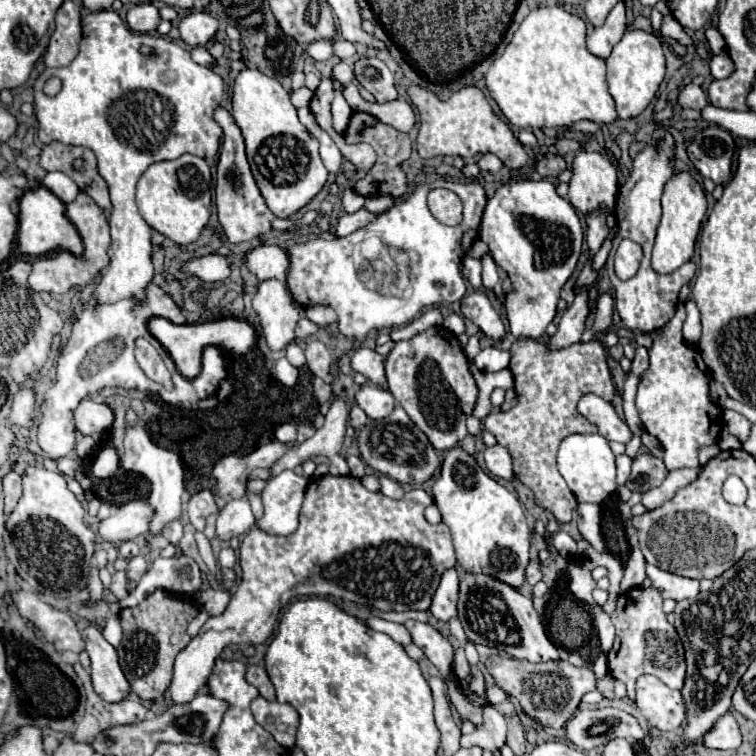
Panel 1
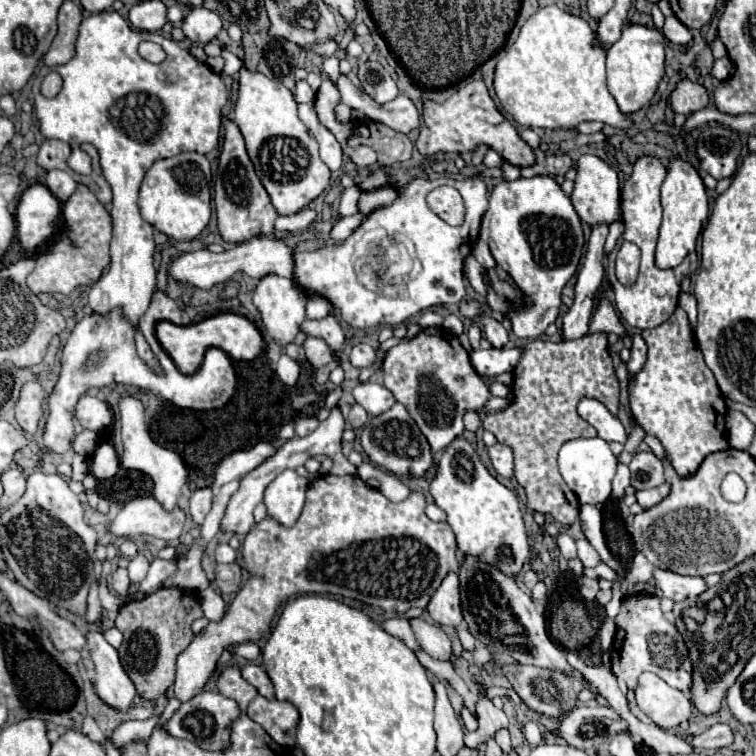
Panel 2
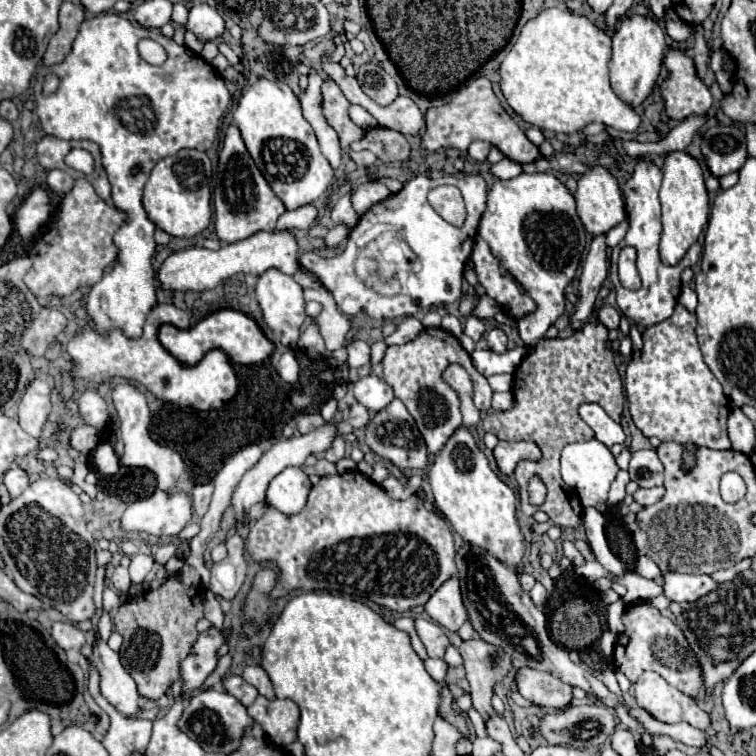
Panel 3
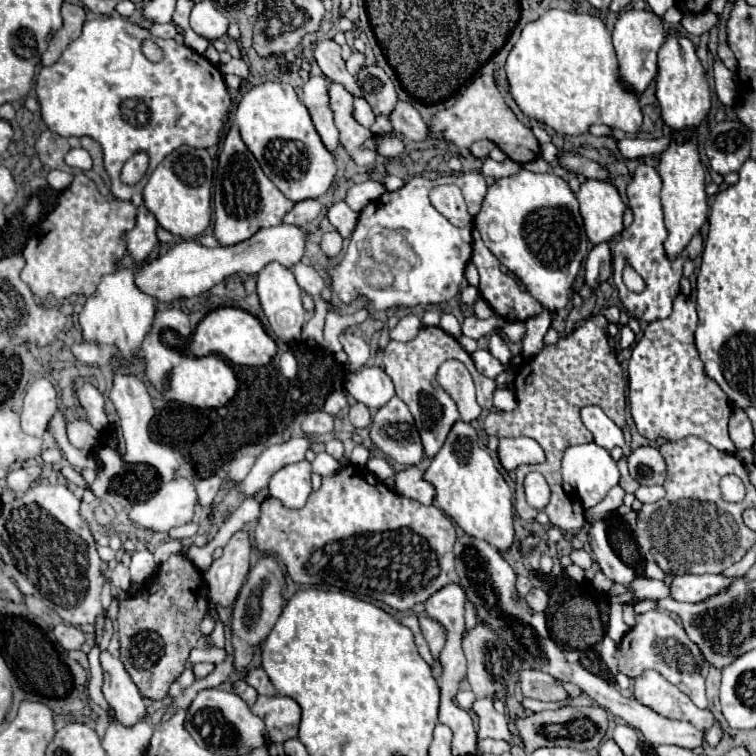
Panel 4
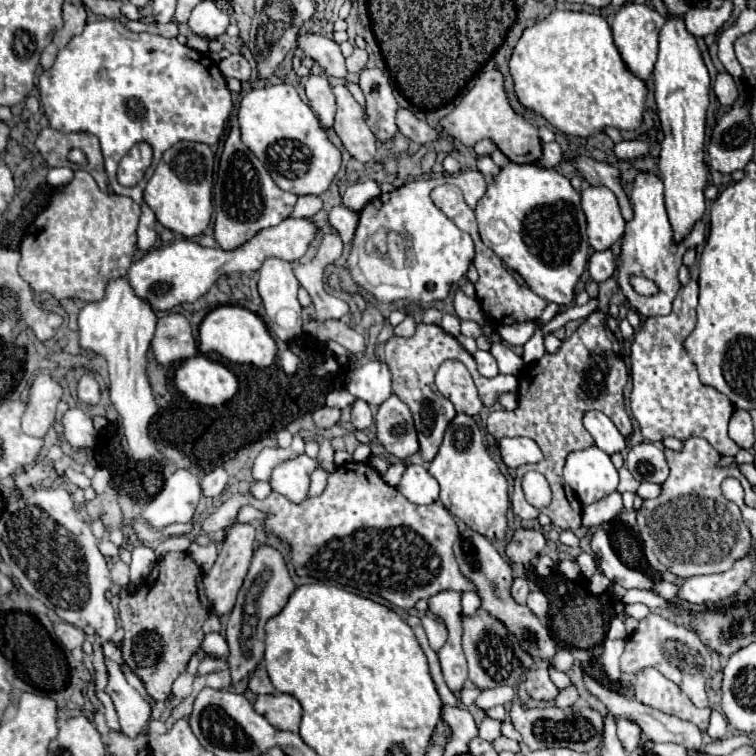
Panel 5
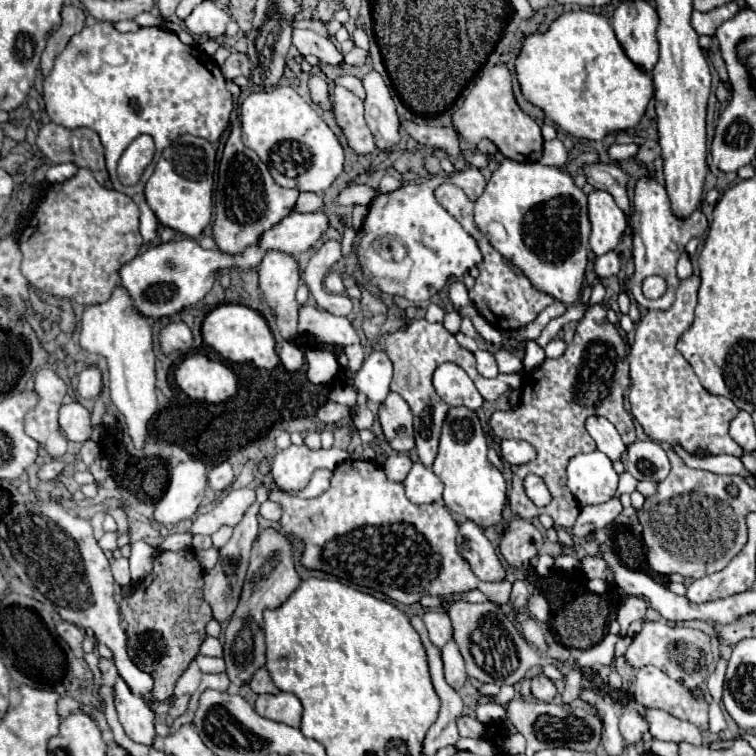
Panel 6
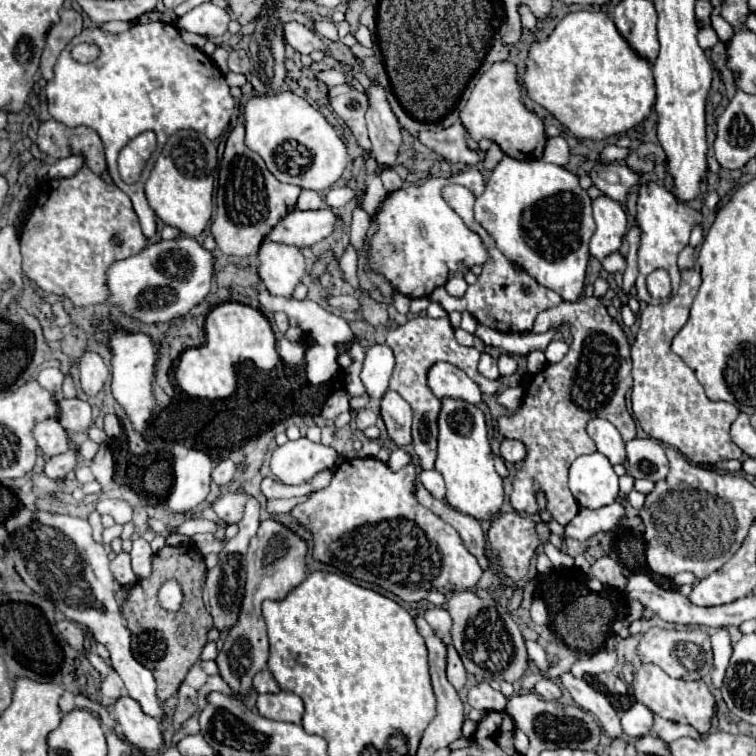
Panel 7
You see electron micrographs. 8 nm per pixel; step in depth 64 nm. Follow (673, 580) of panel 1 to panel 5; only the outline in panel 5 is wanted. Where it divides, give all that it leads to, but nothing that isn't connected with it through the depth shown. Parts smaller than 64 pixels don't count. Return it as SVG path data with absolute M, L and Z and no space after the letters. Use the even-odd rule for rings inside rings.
M744 556L728 572L686 578L678 586L676 598L686 600L690 604L710 604L716 600L724 600L746 586L752 576L752 568L754 560L750 556Z

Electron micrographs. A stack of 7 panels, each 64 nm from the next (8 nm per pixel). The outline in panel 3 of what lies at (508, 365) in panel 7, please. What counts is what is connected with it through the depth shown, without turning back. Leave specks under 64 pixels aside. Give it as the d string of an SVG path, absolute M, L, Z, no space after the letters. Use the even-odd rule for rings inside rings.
M492 326L492 328L486 332L486 342L488 342L488 346L490 346L494 352L498 352L498 354L506 352L506 342L508 342L508 338L506 338L506 334L504 334L502 328Z

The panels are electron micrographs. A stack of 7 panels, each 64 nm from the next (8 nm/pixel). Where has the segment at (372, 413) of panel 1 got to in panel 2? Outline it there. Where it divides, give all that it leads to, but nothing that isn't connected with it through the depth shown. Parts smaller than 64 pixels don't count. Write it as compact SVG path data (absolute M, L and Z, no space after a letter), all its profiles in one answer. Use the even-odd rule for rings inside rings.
M364 382L354 388L354 398L356 402L370 414L370 416L380 416L386 410L394 406L394 396L386 386L376 384L376 382Z

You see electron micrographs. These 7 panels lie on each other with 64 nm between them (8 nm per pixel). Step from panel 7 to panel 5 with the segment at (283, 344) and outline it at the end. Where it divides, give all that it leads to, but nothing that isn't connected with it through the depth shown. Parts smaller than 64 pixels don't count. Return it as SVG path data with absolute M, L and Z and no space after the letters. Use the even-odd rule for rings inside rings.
M284 350L282 354L280 354L280 358L278 358L278 362L280 362L280 366L282 366L282 370L288 374L288 376L292 376L294 372L296 372L296 368L298 368L298 364L300 364L300 358L294 354L294 352L290 352L290 350Z

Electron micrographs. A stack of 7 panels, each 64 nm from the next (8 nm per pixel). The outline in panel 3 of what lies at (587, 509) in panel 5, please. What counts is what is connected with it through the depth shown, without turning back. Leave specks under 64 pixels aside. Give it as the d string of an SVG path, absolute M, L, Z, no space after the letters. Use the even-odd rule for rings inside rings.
M620 470L618 472L618 476L616 476L616 480L612 482L612 488L610 488L610 494L608 494L608 506L610 504L618 504L618 502L622 502L624 500L624 496L626 496L626 484L630 482L630 478L628 478L628 472L626 470Z

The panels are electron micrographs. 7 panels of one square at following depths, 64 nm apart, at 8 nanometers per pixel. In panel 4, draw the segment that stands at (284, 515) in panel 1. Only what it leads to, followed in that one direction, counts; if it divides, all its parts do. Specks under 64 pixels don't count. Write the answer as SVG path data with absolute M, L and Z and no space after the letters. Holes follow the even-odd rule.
M302 460L278 470L270 478L268 492L286 508L302 508L310 496L310 462Z

